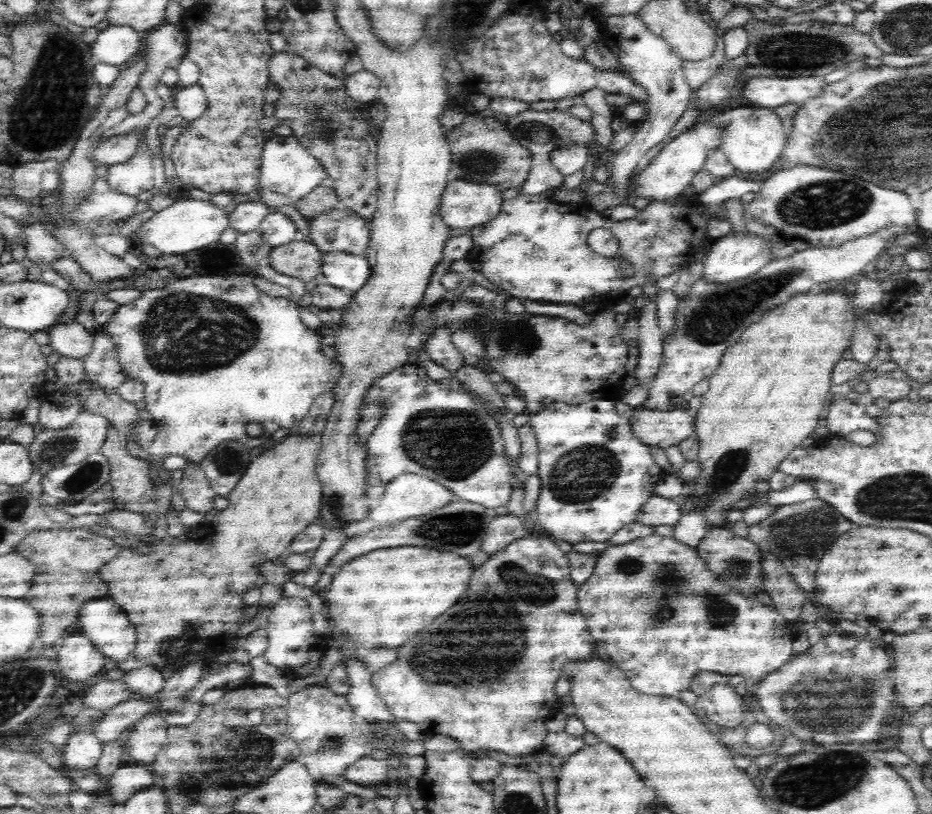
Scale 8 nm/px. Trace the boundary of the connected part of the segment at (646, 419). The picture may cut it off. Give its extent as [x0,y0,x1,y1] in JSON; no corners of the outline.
[630,405,696,449]

